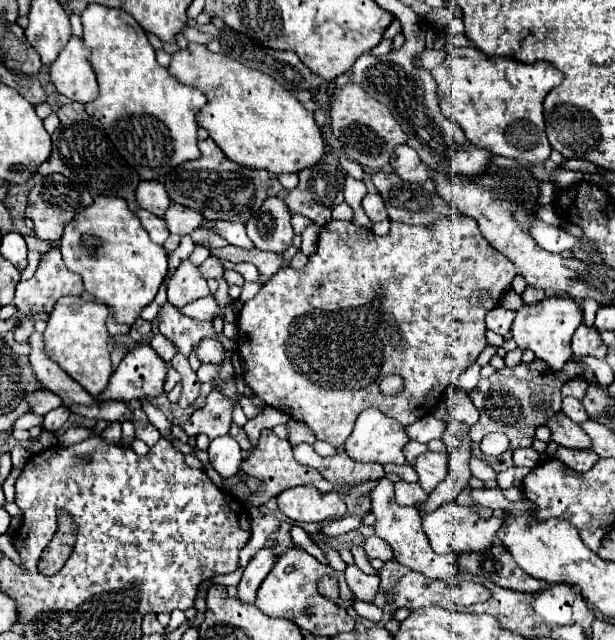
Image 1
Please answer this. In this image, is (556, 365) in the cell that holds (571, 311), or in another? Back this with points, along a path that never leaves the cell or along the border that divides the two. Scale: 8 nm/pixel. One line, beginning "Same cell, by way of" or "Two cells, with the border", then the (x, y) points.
Same cell, by way of (566, 327), (557, 342)

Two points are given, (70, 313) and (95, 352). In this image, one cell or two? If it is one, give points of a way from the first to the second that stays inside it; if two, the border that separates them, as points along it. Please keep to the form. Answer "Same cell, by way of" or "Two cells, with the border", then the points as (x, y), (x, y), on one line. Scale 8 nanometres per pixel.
Same cell, by way of (89, 341)

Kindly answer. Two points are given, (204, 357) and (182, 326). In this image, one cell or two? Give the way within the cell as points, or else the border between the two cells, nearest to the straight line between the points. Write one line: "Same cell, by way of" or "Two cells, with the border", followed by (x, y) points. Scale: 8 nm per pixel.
Two cells, with the border (198, 343), (201, 342), (204, 338), (217, 339), (218, 341), (220, 341), (220, 343), (222, 343), (226, 351)

